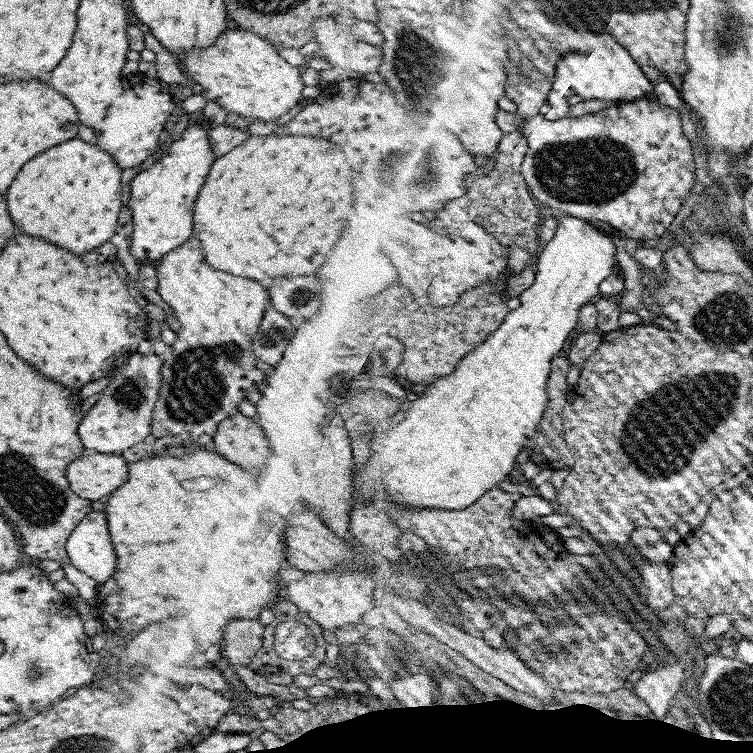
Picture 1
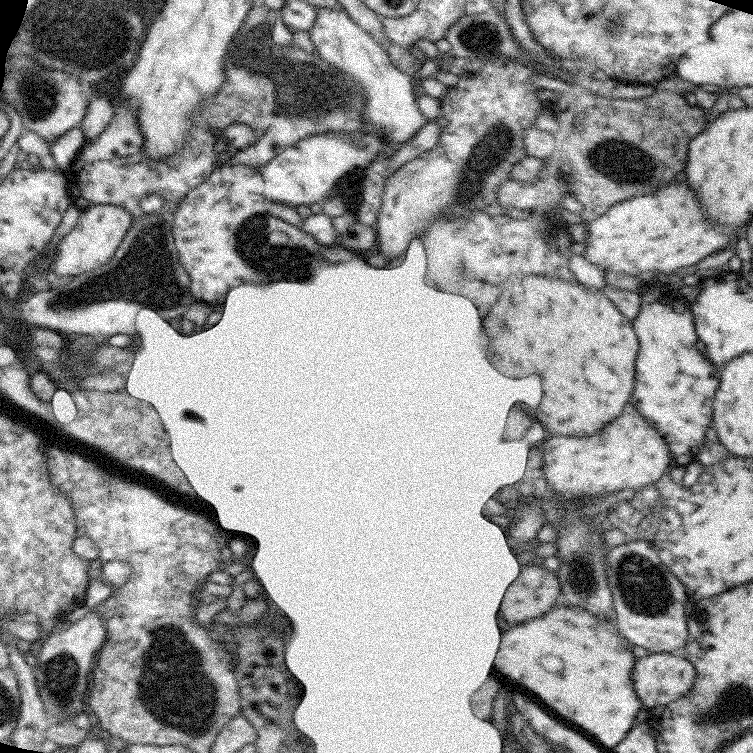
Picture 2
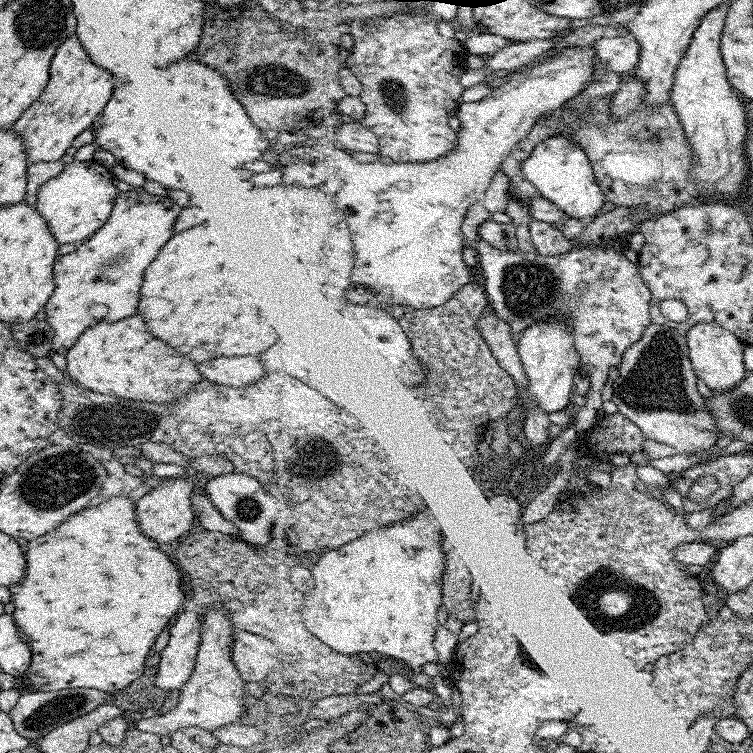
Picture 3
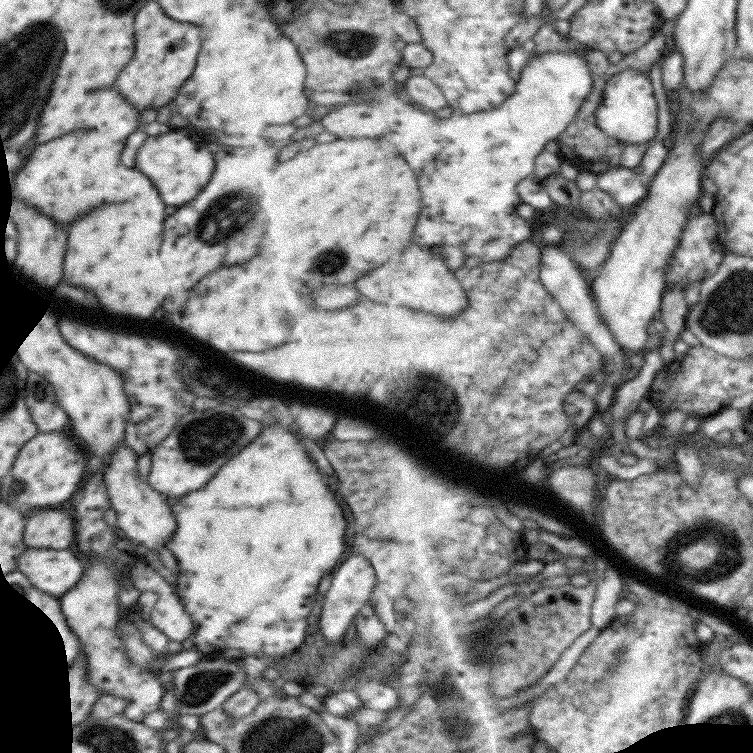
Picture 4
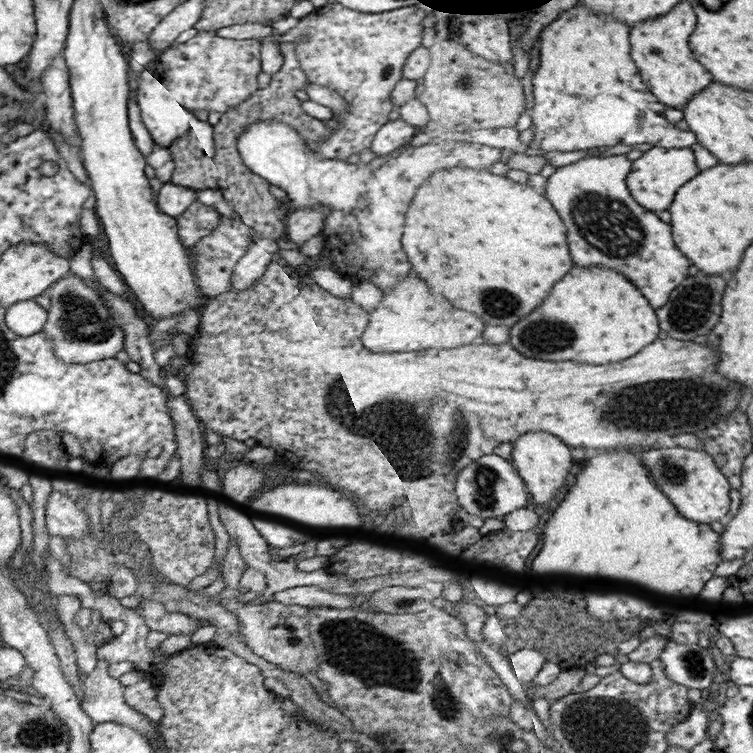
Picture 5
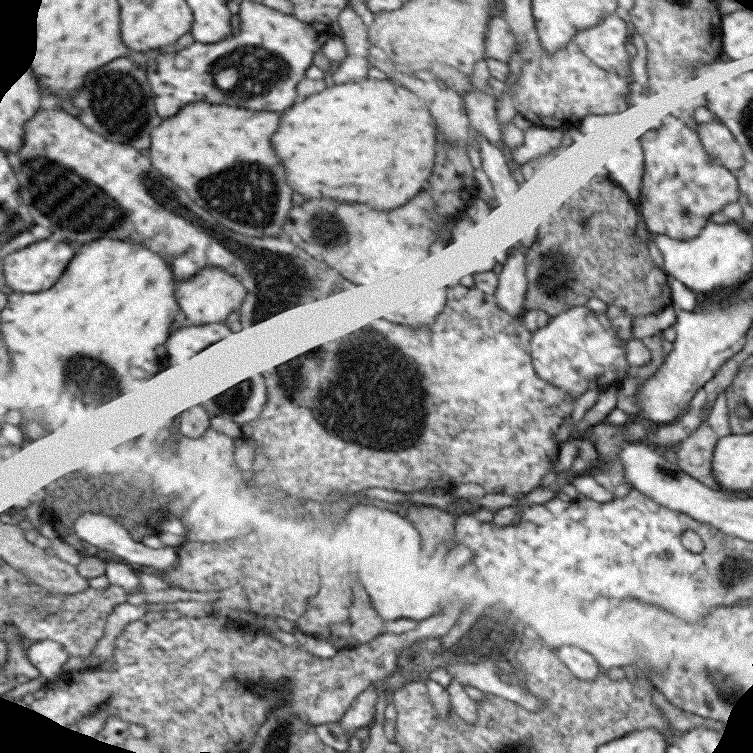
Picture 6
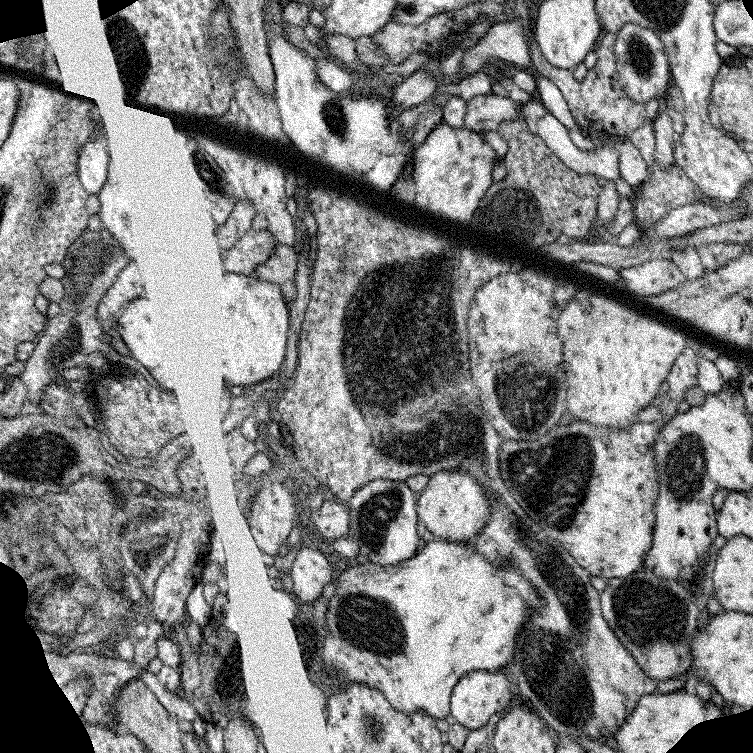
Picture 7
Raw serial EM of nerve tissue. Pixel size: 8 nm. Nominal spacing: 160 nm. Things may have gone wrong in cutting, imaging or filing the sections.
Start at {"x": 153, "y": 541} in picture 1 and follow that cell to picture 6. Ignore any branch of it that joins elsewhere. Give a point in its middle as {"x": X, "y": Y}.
{"x": 88, "y": 351}

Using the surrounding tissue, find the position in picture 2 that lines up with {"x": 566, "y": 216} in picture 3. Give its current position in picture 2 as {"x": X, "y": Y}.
{"x": 294, "y": 192}

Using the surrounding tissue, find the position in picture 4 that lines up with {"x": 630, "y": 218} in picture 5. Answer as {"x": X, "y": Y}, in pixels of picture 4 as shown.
{"x": 203, "y": 203}

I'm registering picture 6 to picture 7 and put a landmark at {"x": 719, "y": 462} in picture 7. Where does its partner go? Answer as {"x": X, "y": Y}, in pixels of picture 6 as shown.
{"x": 256, "y": 32}

